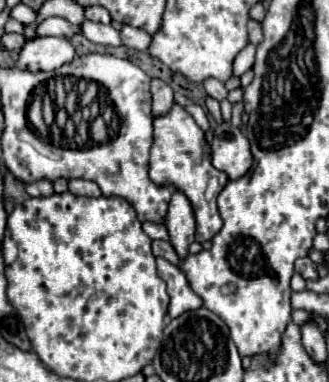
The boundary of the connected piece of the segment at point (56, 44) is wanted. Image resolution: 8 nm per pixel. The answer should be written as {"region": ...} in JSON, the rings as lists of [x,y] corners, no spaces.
{"region":[[[32,38],[28,40],[16,58],[16,68],[20,70],[56,70],[74,58],[74,48],[68,38]]]}

